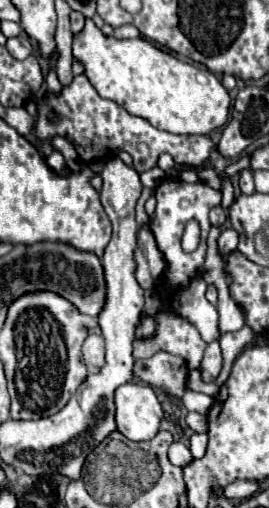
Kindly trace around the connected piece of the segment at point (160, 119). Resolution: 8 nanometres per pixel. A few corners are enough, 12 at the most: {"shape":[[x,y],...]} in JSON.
{"shape":[[92,19],[72,55],[100,97],[176,135],[232,101],[208,69]]}

